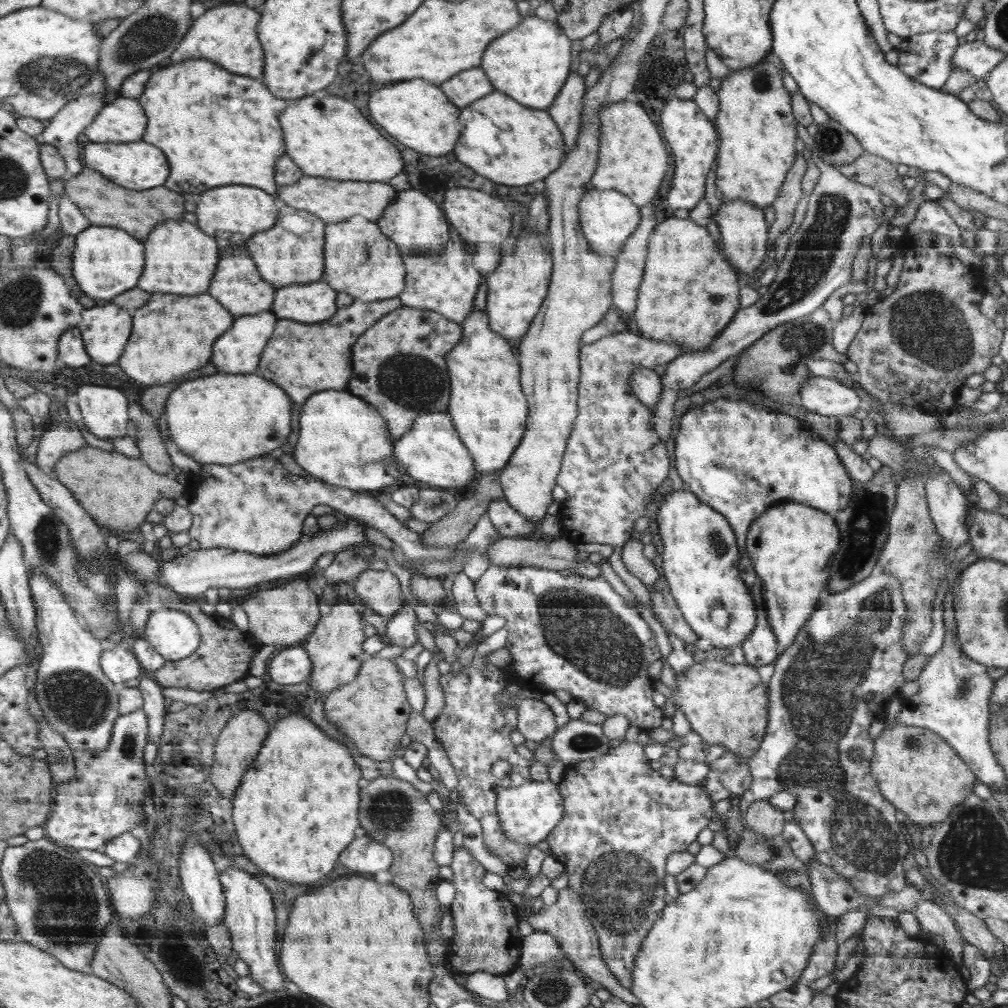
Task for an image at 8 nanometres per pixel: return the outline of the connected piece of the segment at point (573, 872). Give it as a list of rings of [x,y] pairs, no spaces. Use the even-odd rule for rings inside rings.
[[[622,739],[622,744],[611,748],[607,754],[594,759],[589,759],[574,765],[568,765],[564,771],[564,779],[559,786],[559,792],[563,794],[566,800],[566,815],[563,821],[558,824],[547,836],[548,848],[551,855],[558,861],[564,864],[565,872],[568,874],[568,888],[578,893],[586,907],[586,916],[590,918],[590,924],[594,927],[599,938],[599,947],[602,951],[602,958],[607,964],[609,971],[621,982],[624,988],[629,988],[632,980],[632,970],[636,963],[636,958],[642,948],[644,940],[646,940],[651,928],[659,920],[661,913],[666,908],[664,902],[664,886],[662,886],[662,878],[666,876],[664,872],[664,862],[667,861],[670,854],[675,852],[684,852],[687,848],[696,841],[696,836],[710,824],[710,818],[714,814],[712,808],[712,800],[708,798],[706,790],[702,790],[702,786],[690,786],[682,781],[675,779],[665,780],[660,772],[652,770],[650,761],[645,756],[645,747],[634,742]]]

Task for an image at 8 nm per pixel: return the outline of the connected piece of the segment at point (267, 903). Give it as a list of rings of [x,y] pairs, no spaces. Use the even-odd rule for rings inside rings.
[[[243,864],[242,868],[230,869],[221,874],[221,881],[227,889],[227,916],[225,925],[232,931],[236,952],[250,969],[250,978],[263,986],[263,992],[282,989],[282,974],[276,960],[276,918],[274,900],[262,882],[254,878],[254,872]]]

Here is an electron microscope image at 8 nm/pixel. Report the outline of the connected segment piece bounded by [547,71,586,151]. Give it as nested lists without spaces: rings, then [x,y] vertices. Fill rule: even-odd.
[[[574,71],[567,80],[566,86],[559,92],[555,102],[547,109],[555,119],[560,132],[563,133],[563,141],[567,146],[567,151],[578,143],[579,132],[581,130],[580,116],[583,116],[582,96],[584,96],[586,84],[584,78],[577,71]]]

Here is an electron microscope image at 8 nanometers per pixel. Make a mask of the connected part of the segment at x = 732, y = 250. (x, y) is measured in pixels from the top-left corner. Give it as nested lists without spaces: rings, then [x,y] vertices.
[[[726,200],[722,201],[717,215],[714,217],[722,242],[725,244],[724,252],[732,267],[753,279],[754,272],[764,262],[766,256],[766,236],[768,234],[768,223],[766,213],[758,204],[751,200]]]

